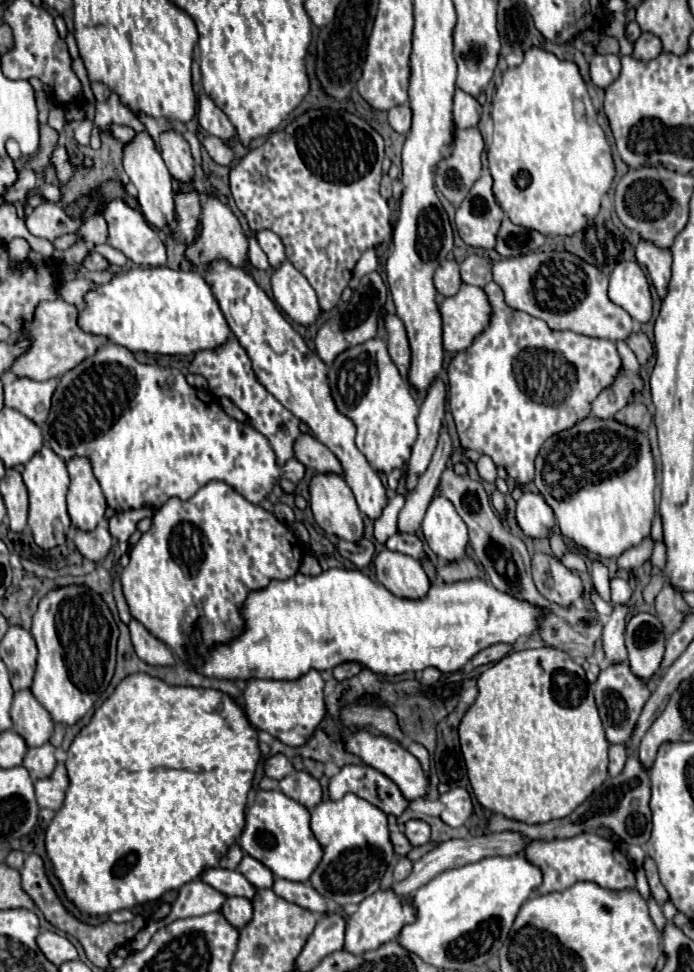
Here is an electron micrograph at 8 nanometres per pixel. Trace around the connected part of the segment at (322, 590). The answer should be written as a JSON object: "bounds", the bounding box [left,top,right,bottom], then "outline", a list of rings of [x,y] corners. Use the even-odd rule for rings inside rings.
{"bounds":[196,568,548,680],"outline":[[[330,568],[326,572],[322,572],[320,576],[304,576],[304,574],[296,574],[292,576],[292,580],[274,580],[268,588],[264,588],[264,592],[252,592],[252,596],[248,596],[246,604],[244,604],[244,620],[248,624],[248,628],[244,628],[244,636],[232,640],[232,644],[218,644],[212,650],[212,656],[206,656],[202,662],[196,662],[196,670],[202,672],[204,676],[214,676],[214,678],[272,678],[272,680],[296,680],[302,674],[306,674],[310,668],[314,670],[332,670],[334,666],[342,664],[342,662],[360,662],[362,666],[370,668],[376,674],[404,674],[404,672],[418,672],[418,670],[426,670],[428,666],[440,670],[440,672],[456,672],[460,670],[472,656],[476,656],[480,650],[494,646],[494,644],[514,644],[518,638],[522,636],[534,636],[540,630],[540,622],[548,616],[548,610],[544,606],[532,604],[528,600],[518,600],[508,592],[502,592],[498,588],[494,588],[490,582],[476,578],[476,580],[462,580],[462,582],[454,582],[454,584],[442,584],[442,586],[432,586],[428,596],[424,600],[406,600],[406,598],[398,598],[392,592],[388,592],[380,582],[372,582],[368,576],[364,576],[360,570],[340,570],[340,568]]]}

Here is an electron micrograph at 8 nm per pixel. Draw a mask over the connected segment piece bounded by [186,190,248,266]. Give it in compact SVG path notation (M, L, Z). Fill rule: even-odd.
M208 190L206 194L206 202L204 202L204 208L202 208L202 234L200 238L196 240L194 246L186 248L186 258L192 260L194 264L198 266L204 266L216 258L226 258L230 264L236 264L236 266L244 266L244 260L246 260L246 252L248 252L248 240L240 228L240 222L238 218L234 216L234 212L220 200L220 196L212 190Z

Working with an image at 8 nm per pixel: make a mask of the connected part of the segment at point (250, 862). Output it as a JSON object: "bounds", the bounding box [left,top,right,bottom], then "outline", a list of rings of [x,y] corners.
{"bounds":[238,854,274,890],"outline":[[[246,854],[244,860],[240,862],[238,872],[244,874],[244,878],[246,878],[252,886],[256,886],[258,890],[272,888],[272,884],[274,884],[274,874],[272,874],[262,862],[254,860],[254,858],[248,856],[248,854]]]}

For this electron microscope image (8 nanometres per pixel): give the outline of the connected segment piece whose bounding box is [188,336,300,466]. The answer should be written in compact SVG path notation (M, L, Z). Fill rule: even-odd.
M234 336L228 338L228 342L222 344L220 348L198 352L188 370L190 370L190 374L204 376L214 394L222 394L222 396L230 398L246 414L246 424L256 428L258 432L262 432L270 440L270 444L276 452L278 466L284 466L294 456L294 442L300 436L300 430L298 430L300 420L296 420L292 416L292 412L288 412L262 384L258 384L258 380L252 372L248 354L238 344L238 340Z

